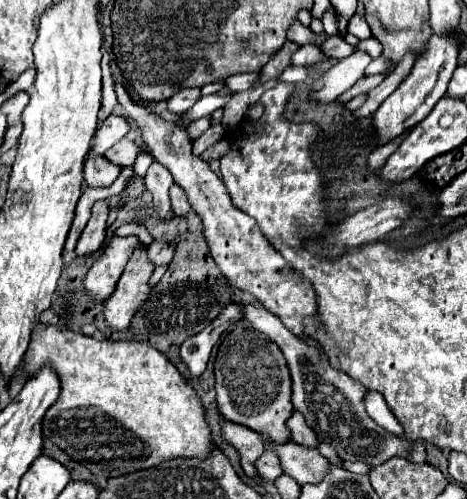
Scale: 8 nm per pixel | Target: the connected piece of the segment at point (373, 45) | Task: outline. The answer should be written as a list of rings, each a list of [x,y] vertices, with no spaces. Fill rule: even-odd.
[[[376,37],[366,39],[366,41],[360,41],[360,43],[358,43],[358,49],[366,49],[374,59],[376,59],[376,57],[380,57],[380,55],[382,55],[382,51],[384,51],[382,43],[380,43]]]

